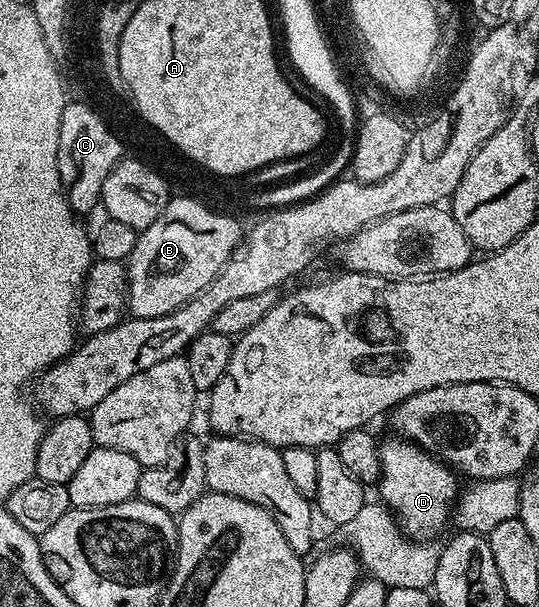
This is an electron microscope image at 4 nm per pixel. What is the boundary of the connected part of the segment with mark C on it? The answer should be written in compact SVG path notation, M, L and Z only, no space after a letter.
M71 101L64 105L61 112L57 164L67 191L67 199L76 215L84 216L94 206L100 205L105 176L109 176L111 169L119 163L117 156L121 142L108 126L106 117L102 113L99 115L93 107L86 106L83 102Z

